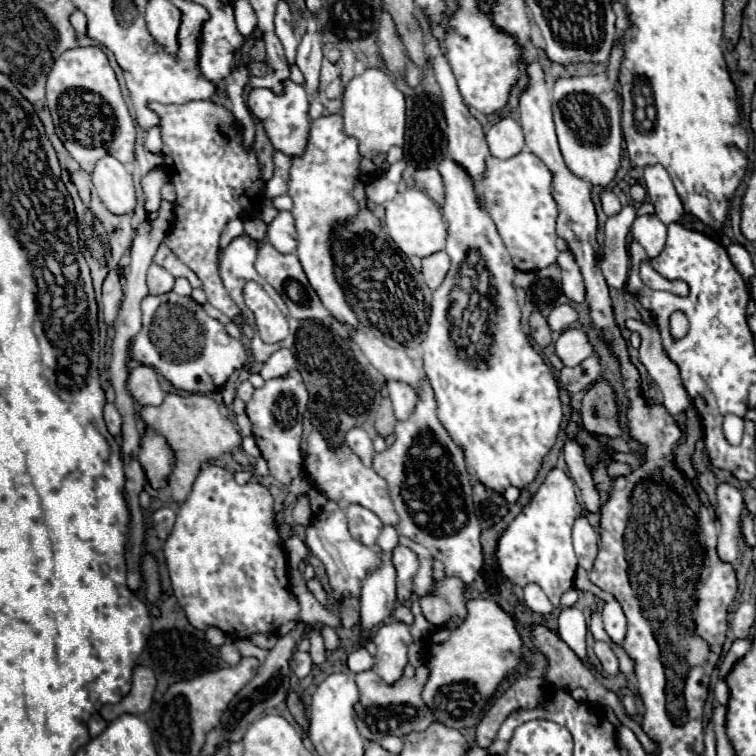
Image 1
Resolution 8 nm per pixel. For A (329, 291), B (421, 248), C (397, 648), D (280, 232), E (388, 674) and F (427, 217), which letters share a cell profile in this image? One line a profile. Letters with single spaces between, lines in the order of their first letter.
A
B F
C E
D

